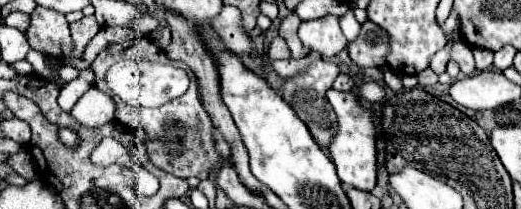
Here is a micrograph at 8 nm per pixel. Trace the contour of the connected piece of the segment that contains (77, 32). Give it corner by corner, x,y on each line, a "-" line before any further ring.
85,16
81,20
69,24
71,28
71,36
73,36
73,44
75,44
75,50
67,55
62,55
60,59
83,59
83,50
87,46
87,42
99,32
99,24
93,16

